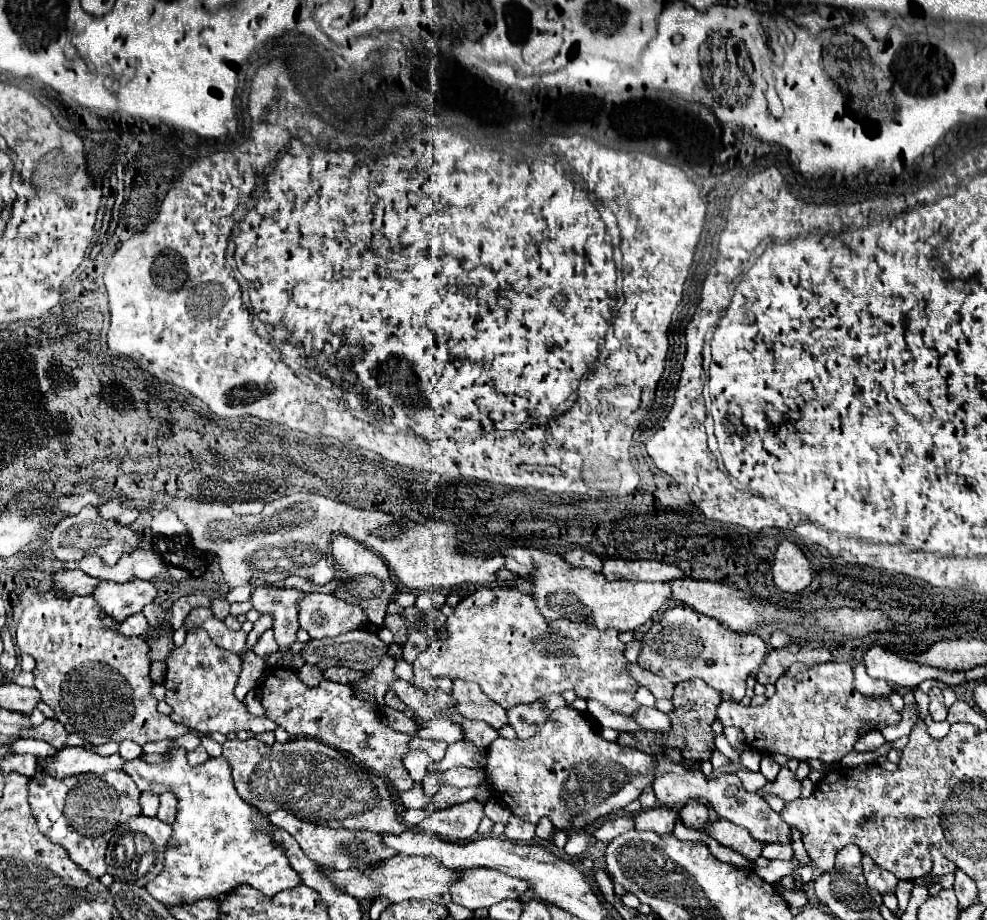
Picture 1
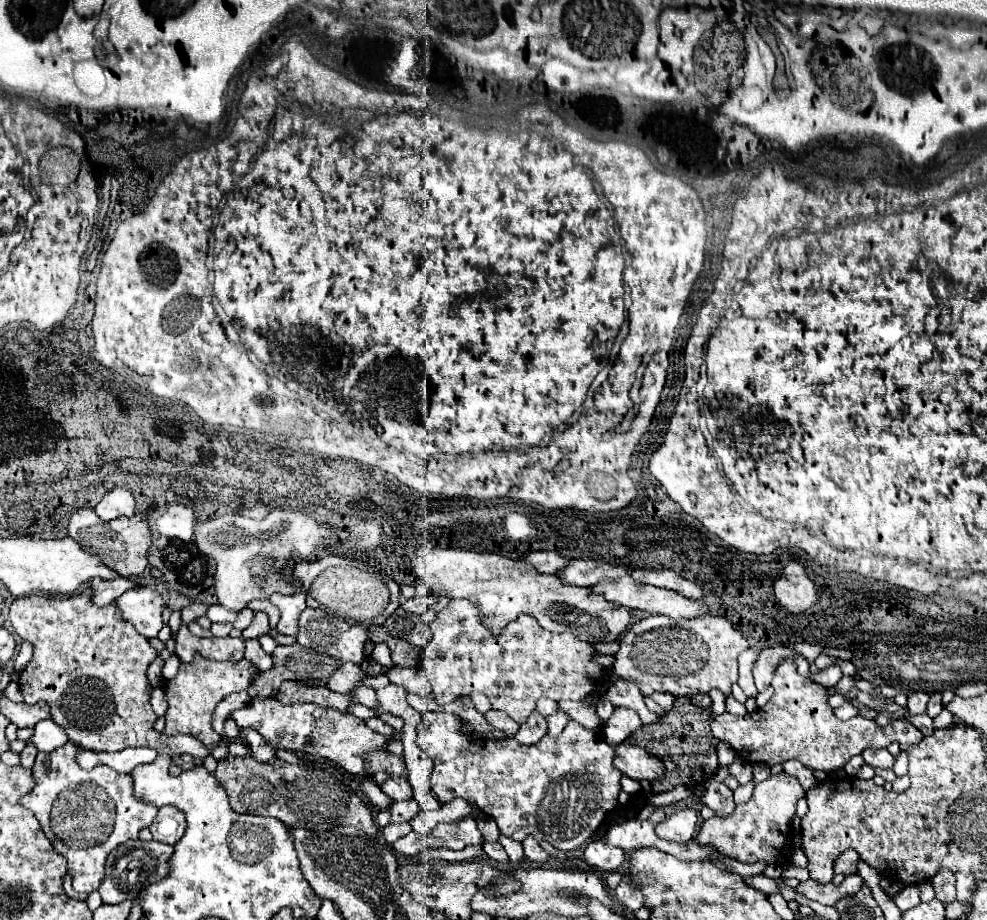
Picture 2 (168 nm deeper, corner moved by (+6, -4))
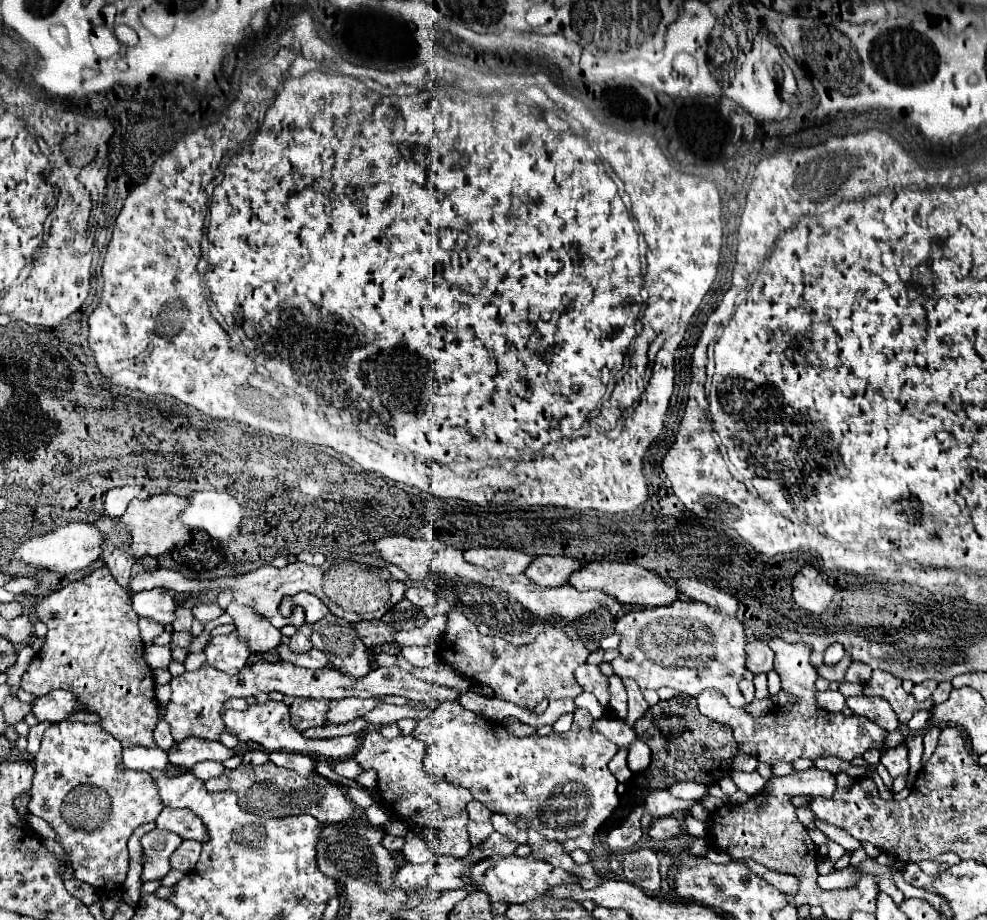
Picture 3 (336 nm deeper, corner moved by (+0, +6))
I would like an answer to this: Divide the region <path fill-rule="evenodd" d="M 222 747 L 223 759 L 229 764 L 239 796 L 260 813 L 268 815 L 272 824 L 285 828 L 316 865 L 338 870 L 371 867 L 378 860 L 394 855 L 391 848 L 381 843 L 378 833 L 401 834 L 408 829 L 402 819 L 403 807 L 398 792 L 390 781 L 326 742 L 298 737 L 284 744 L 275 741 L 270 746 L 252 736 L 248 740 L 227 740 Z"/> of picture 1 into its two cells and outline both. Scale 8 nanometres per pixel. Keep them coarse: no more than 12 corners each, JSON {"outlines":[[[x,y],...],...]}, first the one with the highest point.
{"outlines":[[[227,740],[237,793],[334,829],[408,829],[390,781],[326,742]],[[268,814],[316,865],[364,868],[394,855],[378,833]]]}

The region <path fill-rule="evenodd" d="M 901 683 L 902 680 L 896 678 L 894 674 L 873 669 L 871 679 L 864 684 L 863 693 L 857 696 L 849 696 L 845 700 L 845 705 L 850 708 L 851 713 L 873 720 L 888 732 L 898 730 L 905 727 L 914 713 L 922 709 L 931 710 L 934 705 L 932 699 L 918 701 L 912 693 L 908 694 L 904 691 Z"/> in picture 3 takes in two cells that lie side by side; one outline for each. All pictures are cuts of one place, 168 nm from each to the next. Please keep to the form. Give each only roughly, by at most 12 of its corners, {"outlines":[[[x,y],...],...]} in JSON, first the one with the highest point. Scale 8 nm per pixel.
{"outlines":[[[873,669],[862,694],[887,701],[905,727],[914,713],[931,710],[894,674]],[[849,696],[851,713],[873,720],[888,732],[902,728],[881,697]]]}

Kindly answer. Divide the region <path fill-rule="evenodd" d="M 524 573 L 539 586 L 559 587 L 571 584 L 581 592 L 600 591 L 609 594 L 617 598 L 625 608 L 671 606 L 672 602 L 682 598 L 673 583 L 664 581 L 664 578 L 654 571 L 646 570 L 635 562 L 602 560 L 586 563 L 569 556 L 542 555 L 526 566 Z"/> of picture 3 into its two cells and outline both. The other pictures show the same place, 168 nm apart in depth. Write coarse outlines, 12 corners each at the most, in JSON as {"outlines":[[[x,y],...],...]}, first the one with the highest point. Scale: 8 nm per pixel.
{"outlines":[[[542,555],[524,573],[539,586],[568,584],[584,560]],[[594,561],[571,574],[575,589],[600,591],[625,608],[682,598],[657,573],[628,561]]]}

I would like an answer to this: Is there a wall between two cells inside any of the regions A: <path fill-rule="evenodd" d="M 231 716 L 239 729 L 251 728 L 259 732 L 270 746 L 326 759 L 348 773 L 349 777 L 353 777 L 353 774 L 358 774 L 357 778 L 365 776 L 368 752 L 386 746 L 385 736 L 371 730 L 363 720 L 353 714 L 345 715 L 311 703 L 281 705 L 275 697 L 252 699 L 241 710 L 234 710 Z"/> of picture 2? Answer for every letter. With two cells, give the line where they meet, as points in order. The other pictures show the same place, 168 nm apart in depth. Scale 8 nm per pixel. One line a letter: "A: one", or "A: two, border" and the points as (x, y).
A: one

